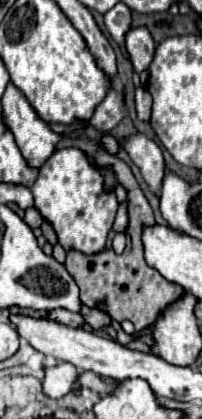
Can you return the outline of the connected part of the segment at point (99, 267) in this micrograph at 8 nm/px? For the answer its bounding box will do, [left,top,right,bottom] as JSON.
[57,138,185,330]

